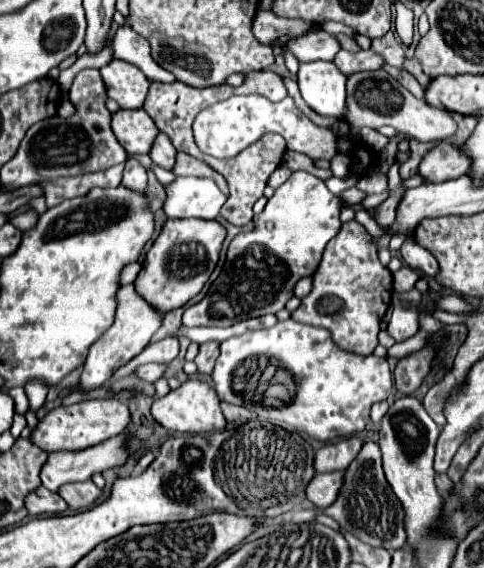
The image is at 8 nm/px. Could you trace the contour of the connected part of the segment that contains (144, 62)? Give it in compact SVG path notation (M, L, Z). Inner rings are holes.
M128 25L120 27L116 35L112 37L112 47L114 47L114 57L128 61L136 65L150 81L162 81L162 83L172 83L174 75L166 69L162 69L150 55L150 43L134 33Z

